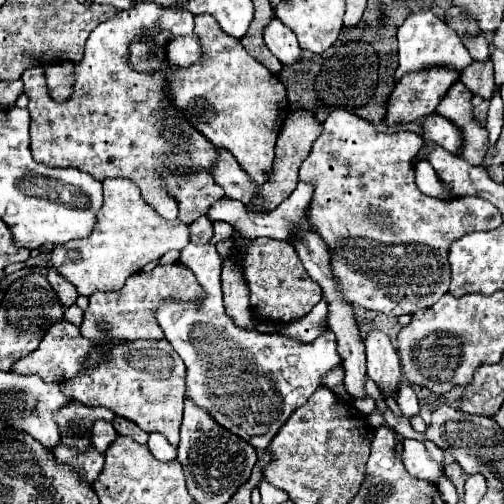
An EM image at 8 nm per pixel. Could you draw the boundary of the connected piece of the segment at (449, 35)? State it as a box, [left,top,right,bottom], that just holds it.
[394,10,480,80]

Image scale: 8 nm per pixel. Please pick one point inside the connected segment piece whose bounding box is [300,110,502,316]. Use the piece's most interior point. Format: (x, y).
(388, 243)

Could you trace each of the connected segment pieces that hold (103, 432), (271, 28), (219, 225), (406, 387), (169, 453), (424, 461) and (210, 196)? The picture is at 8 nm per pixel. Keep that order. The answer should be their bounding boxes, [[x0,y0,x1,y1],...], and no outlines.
[[92,420,118,452],[264,18,302,66],[210,222,234,244],[396,382,420,418],[148,432,176,462],[402,438,442,486],[168,172,224,225]]

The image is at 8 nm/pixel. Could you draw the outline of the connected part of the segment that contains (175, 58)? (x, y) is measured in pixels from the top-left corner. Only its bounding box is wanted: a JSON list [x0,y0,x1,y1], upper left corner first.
[168,36,202,66]

